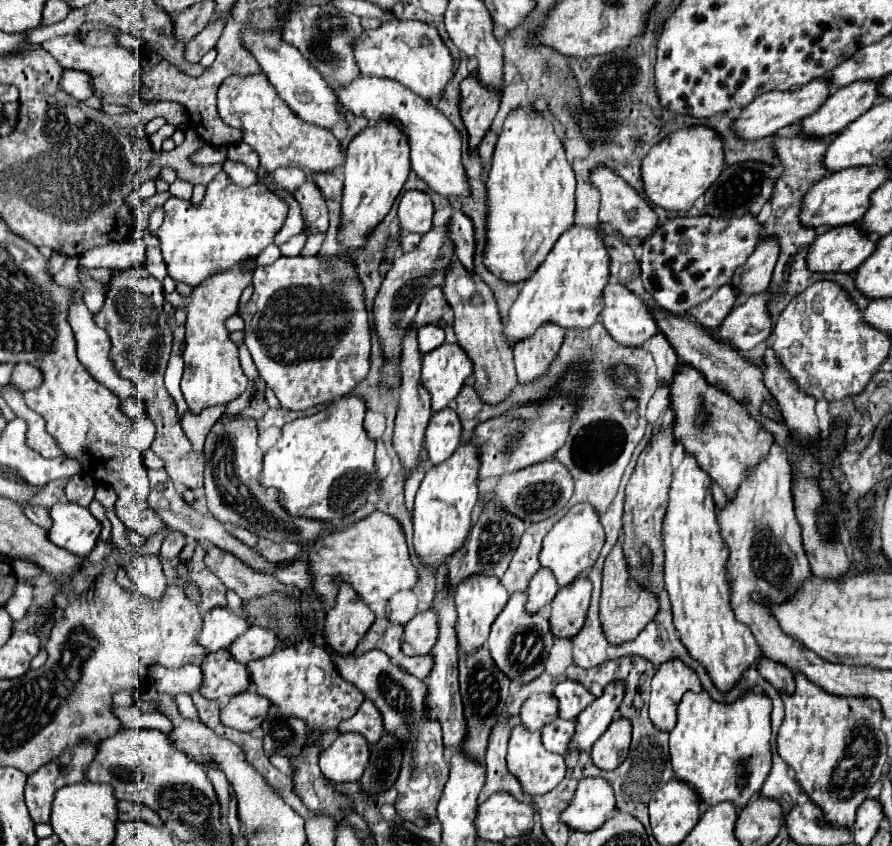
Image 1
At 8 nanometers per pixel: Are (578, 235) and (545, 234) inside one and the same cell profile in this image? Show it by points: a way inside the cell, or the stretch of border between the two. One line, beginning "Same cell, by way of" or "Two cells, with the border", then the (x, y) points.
Two cells, with the border (521, 284), (533, 277), (536, 269), (544, 262), (548, 253), (552, 251), (562, 233), (565, 233), (575, 225)

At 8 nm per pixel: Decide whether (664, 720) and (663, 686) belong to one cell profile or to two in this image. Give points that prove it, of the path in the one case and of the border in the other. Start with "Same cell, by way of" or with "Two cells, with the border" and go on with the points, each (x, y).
Same cell, by way of (662, 721)

